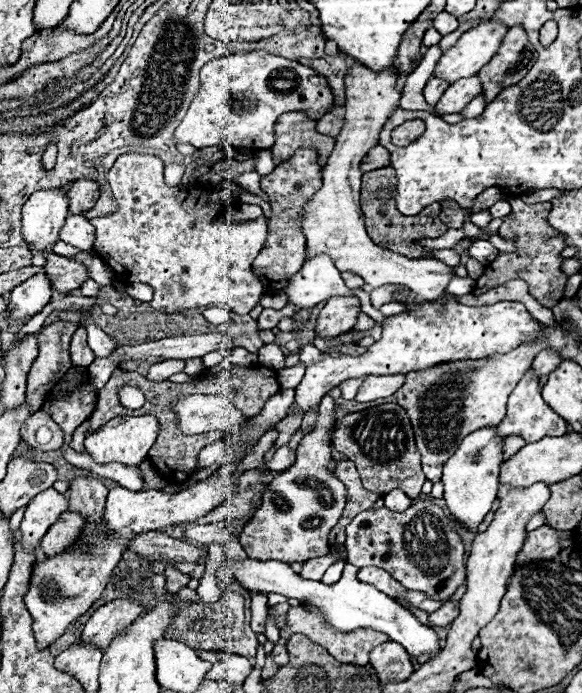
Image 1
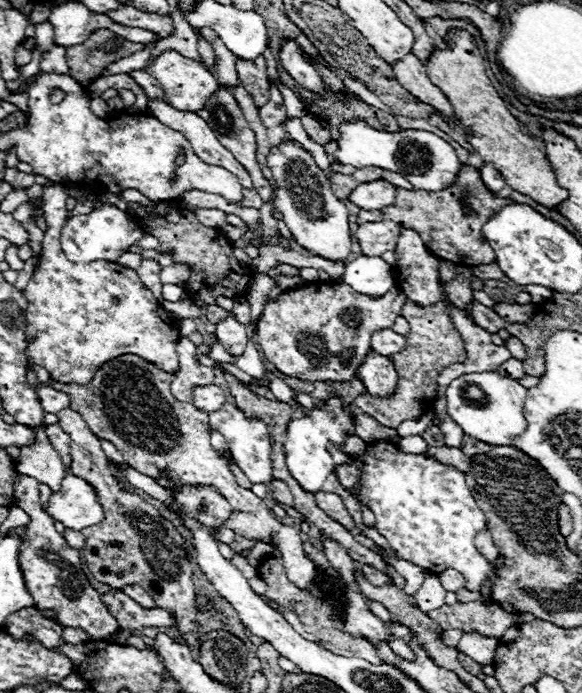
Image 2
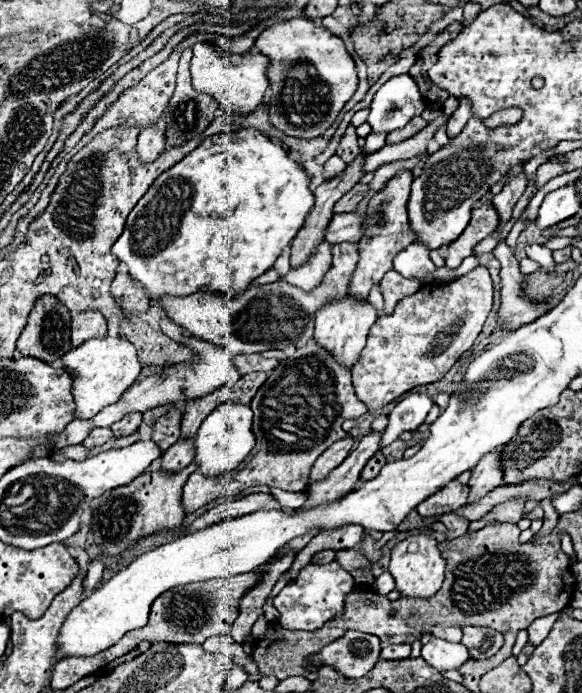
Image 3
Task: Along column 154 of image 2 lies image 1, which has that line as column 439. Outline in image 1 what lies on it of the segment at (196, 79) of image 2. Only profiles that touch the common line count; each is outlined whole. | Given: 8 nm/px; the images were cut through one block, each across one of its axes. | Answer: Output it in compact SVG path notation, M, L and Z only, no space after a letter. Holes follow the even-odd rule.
M482 22L464 32L460 40L440 56L432 76L446 80L448 84L474 76L490 62L494 52L498 52L498 44L502 44L502 36L506 36L506 32L506 26L492 22Z

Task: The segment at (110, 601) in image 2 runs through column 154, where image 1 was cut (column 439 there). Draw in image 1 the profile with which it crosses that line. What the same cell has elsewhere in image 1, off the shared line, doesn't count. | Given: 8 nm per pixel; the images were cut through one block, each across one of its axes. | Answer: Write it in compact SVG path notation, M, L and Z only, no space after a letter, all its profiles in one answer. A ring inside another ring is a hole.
M448 600L446 604L442 604L436 612L432 612L428 616L428 622L430 622L430 626L446 626L446 624L450 624L458 616L458 612L460 612L458 602L450 602Z

